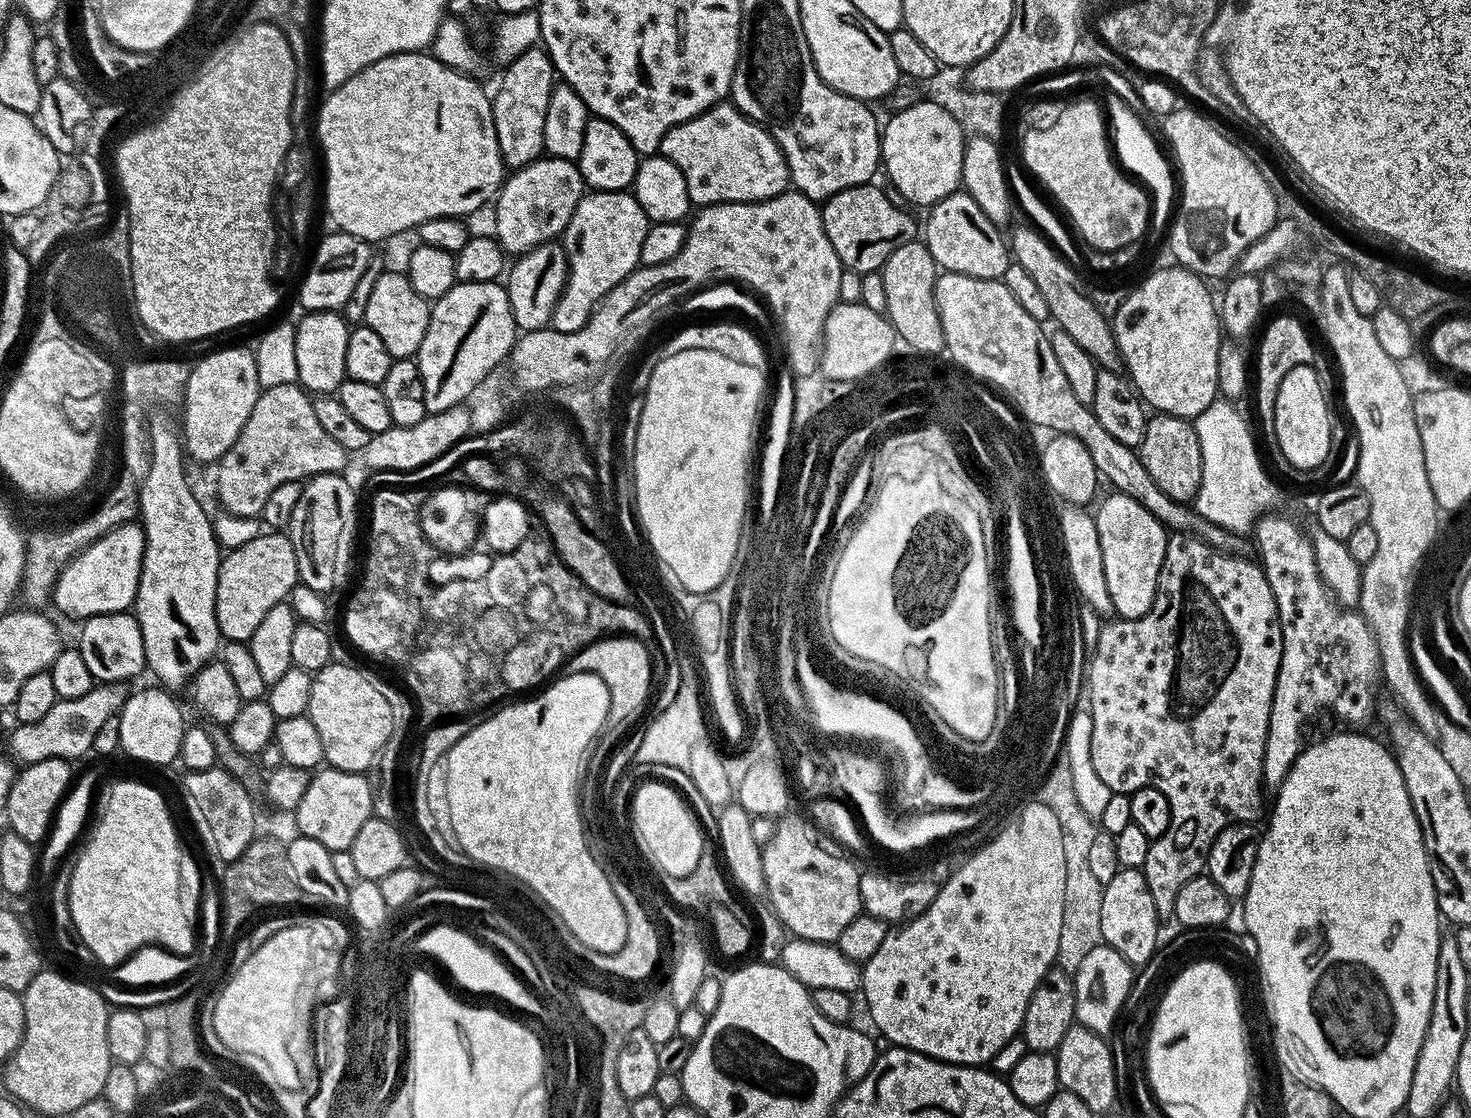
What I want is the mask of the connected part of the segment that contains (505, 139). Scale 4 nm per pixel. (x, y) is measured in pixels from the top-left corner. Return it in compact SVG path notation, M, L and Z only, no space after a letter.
M540 46L527 48L525 52L518 54L518 58L510 61L503 71L504 73L500 76L500 89L497 90L496 96L494 92L491 97L492 117L494 118L494 130L498 134L500 157L504 159L505 169L515 170L525 168L530 162L541 159L545 155L543 146L545 118L550 96L558 77L555 68L552 66L551 58Z

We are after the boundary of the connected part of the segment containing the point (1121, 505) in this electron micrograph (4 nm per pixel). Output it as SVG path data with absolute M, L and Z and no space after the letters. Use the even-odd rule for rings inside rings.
M1113 491L1112 496L1108 496L1100 505L1097 503L1094 508L1098 538L1101 540L1102 567L1106 574L1106 590L1110 590L1110 602L1113 613L1122 620L1137 620L1142 618L1154 606L1154 598L1158 590L1158 578L1162 570L1162 562L1166 558L1166 546L1168 545L1169 533L1163 524L1146 510L1134 498L1126 494Z

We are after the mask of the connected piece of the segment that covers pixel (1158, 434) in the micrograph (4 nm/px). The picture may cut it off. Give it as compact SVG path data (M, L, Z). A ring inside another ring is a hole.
M1155 413L1146 422L1143 440L1138 447L1138 455L1155 485L1167 497L1180 503L1191 503L1199 490L1202 476L1202 460L1198 436L1193 423L1181 416Z

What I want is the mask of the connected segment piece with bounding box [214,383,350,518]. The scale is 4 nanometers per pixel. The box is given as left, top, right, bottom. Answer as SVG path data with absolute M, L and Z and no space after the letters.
M299 383L265 387L250 413L237 441L215 465L216 492L227 511L234 516L259 517L266 498L282 482L303 481L327 472L343 473L350 453L318 423L313 397Z

